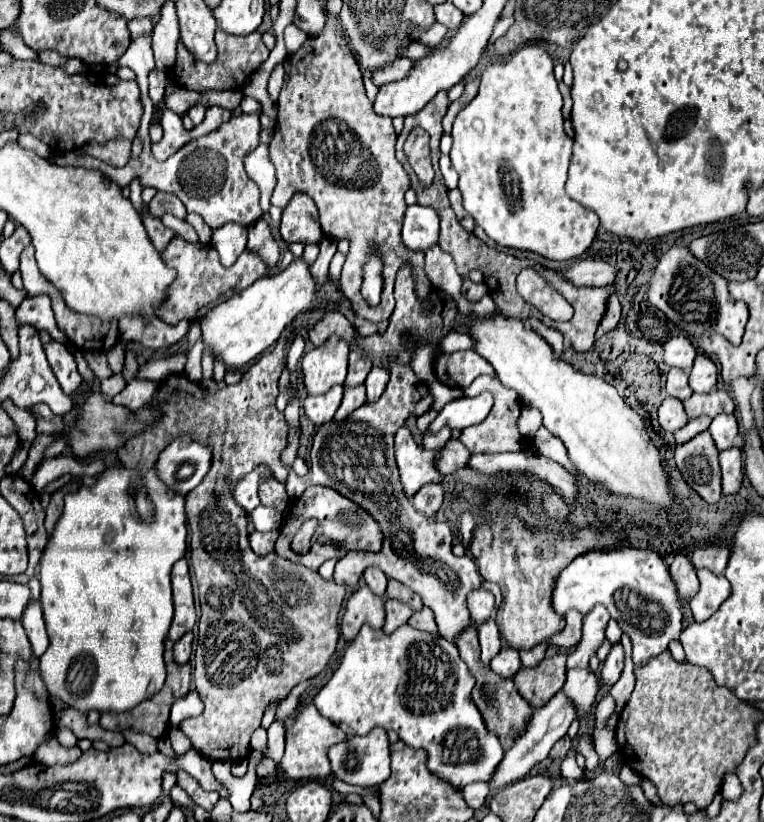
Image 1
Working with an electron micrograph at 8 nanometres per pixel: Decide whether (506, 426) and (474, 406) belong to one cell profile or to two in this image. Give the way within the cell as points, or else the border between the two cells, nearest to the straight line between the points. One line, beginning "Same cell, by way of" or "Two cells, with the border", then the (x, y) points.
Two cells, with the border (462, 431), (466, 427), (471, 427), (485, 421), (493, 407), (493, 395), (491, 393), (483, 392), (478, 396), (463, 396)

